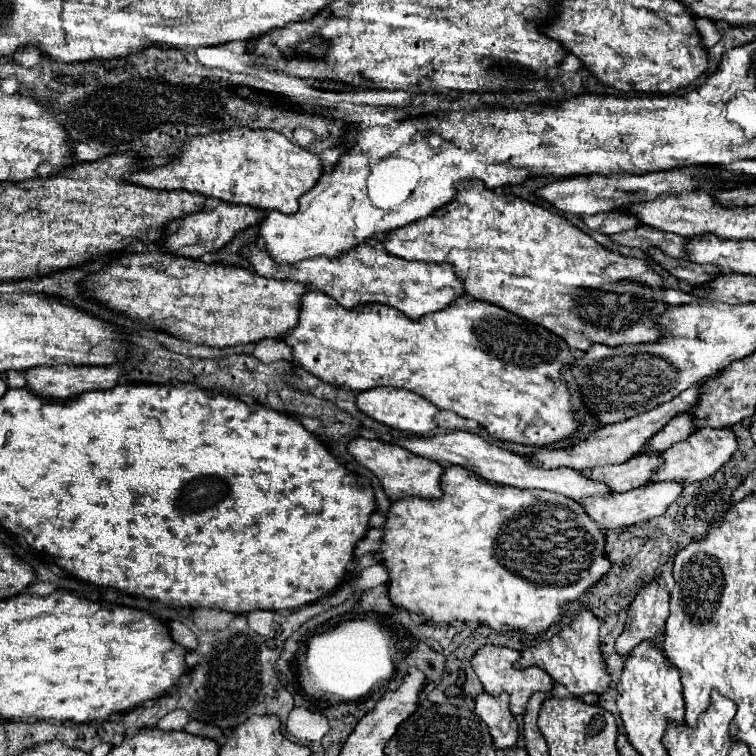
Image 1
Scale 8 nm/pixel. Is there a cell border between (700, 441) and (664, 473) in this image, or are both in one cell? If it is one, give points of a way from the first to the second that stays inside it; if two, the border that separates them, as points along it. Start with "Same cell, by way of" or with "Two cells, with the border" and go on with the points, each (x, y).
Same cell, by way of (694, 463)

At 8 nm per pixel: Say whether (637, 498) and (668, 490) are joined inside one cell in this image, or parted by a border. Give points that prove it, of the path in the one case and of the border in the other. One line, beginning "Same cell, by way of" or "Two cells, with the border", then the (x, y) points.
Same cell, by way of (652, 501)

